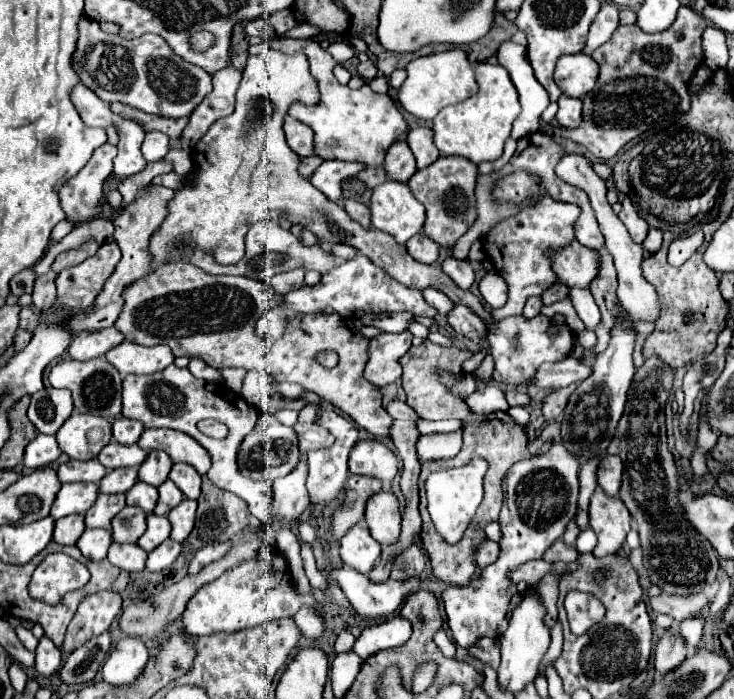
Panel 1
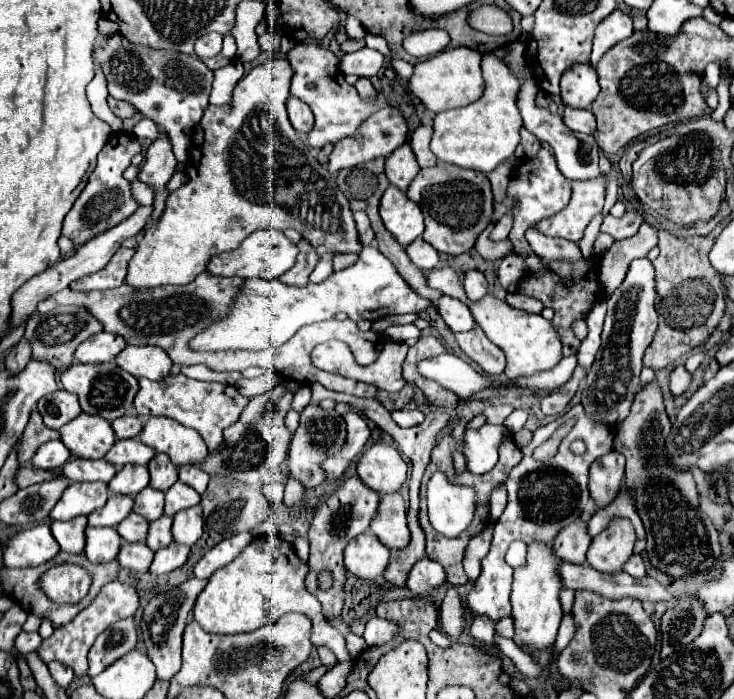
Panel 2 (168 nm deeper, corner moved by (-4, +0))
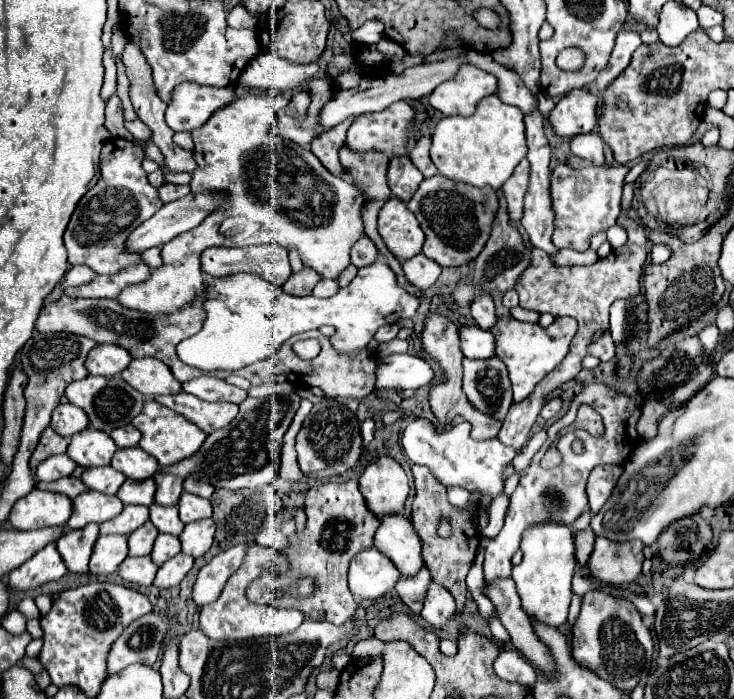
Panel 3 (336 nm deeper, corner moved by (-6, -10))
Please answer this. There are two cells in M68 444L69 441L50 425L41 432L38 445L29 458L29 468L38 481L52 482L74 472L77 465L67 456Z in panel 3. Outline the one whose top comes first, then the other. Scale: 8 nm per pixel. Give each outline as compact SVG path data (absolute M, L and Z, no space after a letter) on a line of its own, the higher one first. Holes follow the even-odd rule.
M48 425L48 427L41 432L38 445L29 458L31 473L34 474L36 467L48 457L67 453L68 444L69 441L59 436L59 434Z
M67 453L60 455L52 455L46 460L43 460L36 467L35 475L38 481L52 482L60 478L68 477L77 467L76 462L73 462Z

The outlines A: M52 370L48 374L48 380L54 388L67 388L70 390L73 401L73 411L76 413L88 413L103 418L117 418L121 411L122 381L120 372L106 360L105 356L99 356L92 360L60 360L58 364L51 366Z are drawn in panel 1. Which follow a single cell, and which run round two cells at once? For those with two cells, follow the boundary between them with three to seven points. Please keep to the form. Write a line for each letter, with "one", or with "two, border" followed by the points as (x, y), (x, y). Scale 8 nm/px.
A: one

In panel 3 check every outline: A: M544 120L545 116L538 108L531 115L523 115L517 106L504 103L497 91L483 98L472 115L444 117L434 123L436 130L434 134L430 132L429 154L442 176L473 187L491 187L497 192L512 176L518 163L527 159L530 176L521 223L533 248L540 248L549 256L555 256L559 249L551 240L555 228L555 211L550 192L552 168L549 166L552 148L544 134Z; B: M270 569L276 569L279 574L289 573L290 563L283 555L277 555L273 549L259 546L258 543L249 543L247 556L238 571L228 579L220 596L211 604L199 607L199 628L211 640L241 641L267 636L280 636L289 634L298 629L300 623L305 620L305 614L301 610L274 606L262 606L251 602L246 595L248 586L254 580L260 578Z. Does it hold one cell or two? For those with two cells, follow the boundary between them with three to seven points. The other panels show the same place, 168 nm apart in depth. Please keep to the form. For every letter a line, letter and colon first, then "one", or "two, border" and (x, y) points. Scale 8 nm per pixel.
A: two, border (524, 115), (525, 137), (526, 158)
B: one

